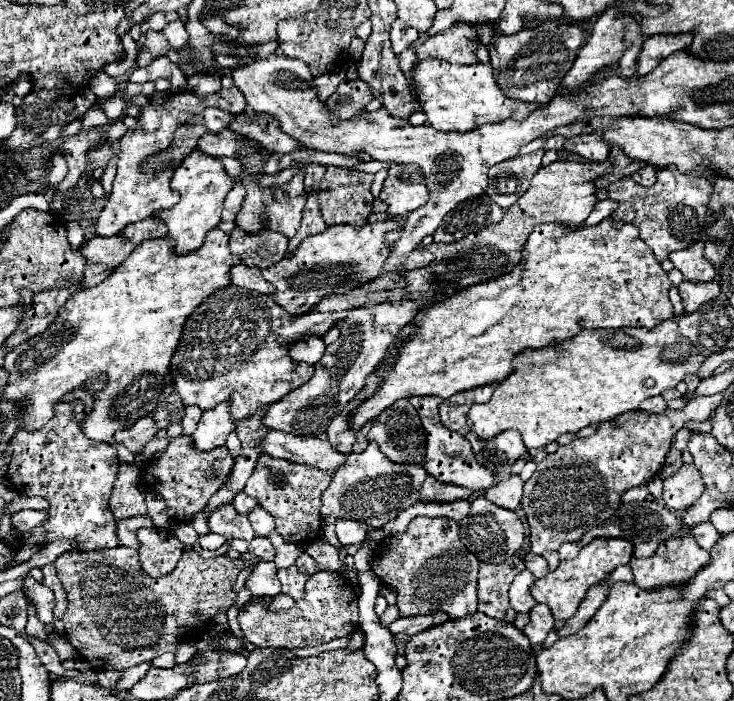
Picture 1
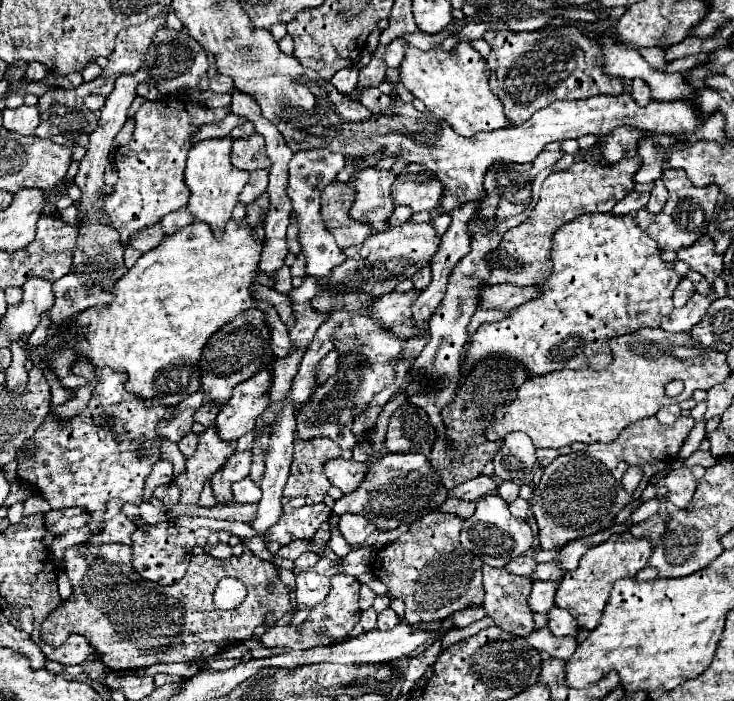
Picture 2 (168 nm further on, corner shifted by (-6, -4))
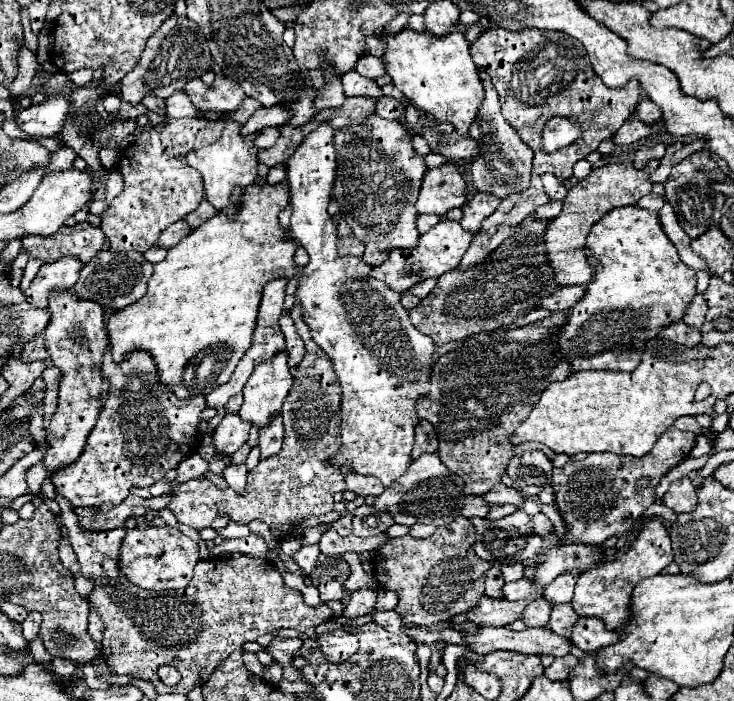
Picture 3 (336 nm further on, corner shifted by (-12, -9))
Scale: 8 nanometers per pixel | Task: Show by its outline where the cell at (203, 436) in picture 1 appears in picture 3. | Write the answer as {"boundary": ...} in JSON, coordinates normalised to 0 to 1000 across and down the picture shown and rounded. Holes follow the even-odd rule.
{"boundary":[[[379,502],[371,514],[354,516],[332,551],[332,576],[327,582],[330,599],[341,599],[357,611],[368,602],[371,591],[379,591],[387,568],[398,551],[398,531],[390,519],[392,505]]]}

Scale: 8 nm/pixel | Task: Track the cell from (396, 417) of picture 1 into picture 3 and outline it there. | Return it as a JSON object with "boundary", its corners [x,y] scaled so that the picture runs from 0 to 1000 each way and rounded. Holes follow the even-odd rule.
{"boundary":[[[572,599],[567,608],[567,633],[561,642],[561,653],[569,653],[578,645],[594,645],[597,642],[597,625],[586,602]]]}

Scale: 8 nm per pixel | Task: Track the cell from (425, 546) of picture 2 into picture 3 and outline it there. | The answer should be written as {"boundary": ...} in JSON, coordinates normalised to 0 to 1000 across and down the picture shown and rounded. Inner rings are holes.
{"boundary":[[[621,736],[613,748],[599,750],[589,765],[583,767],[531,767],[526,779],[507,787],[507,805],[510,805],[510,825],[523,842],[537,842],[545,850],[545,859],[540,864],[540,873],[548,879],[548,887],[553,893],[589,893],[597,887],[610,887],[627,873],[643,870],[654,850],[659,847],[659,822],[670,810],[665,799],[654,799],[649,787],[643,787],[643,770],[649,765],[649,753],[640,748],[638,739]]]}

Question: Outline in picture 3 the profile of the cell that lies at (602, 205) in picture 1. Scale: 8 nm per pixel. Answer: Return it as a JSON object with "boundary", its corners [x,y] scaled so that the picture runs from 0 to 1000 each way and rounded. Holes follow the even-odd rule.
{"boundary":[[[880,277],[869,291],[869,297],[880,297],[880,300],[888,300],[888,302],[896,302],[902,294],[905,294],[905,282],[896,280],[896,277]]]}

